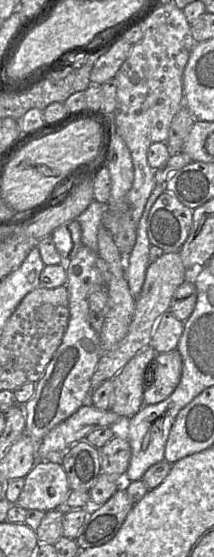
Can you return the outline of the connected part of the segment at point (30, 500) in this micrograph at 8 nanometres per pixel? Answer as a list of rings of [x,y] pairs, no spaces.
[[[38,460],[25,477],[16,503],[26,510],[48,512],[62,504],[70,491],[66,472],[59,461]]]

